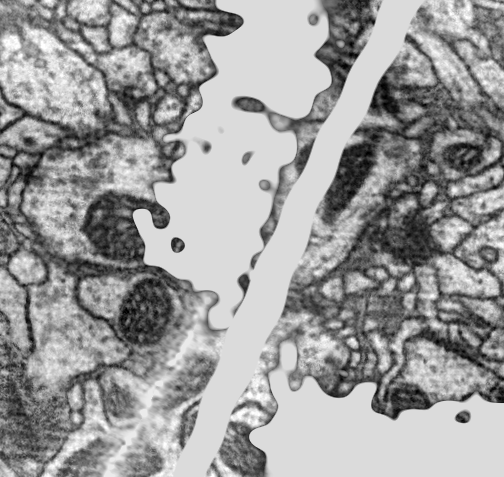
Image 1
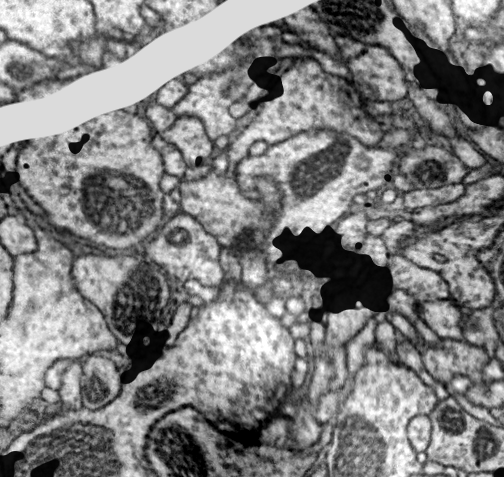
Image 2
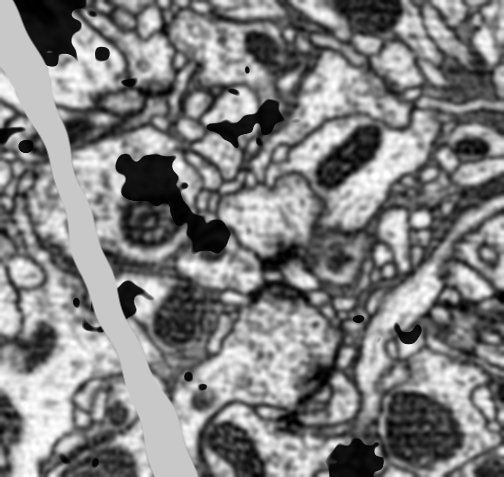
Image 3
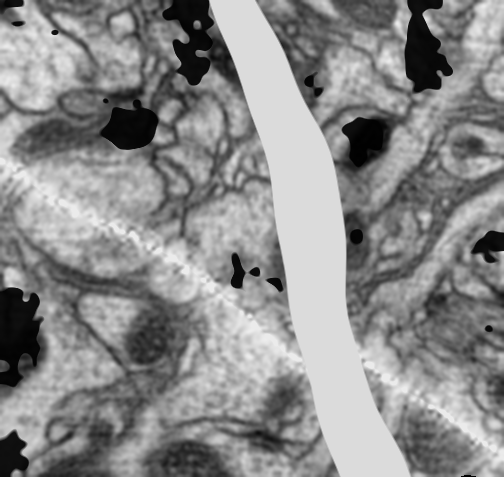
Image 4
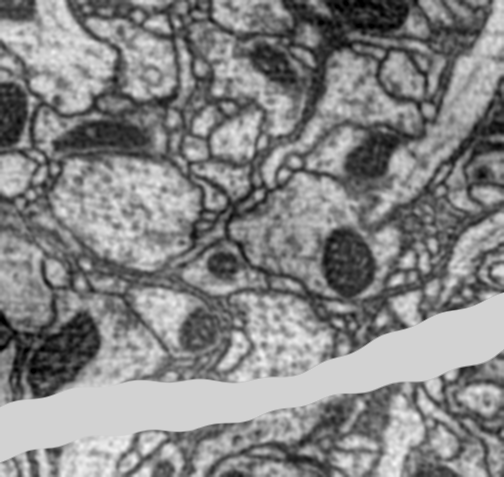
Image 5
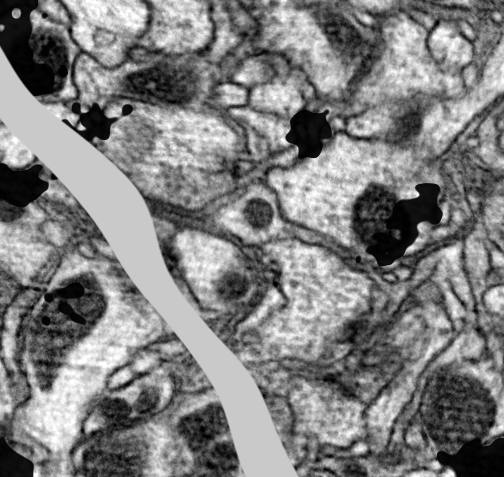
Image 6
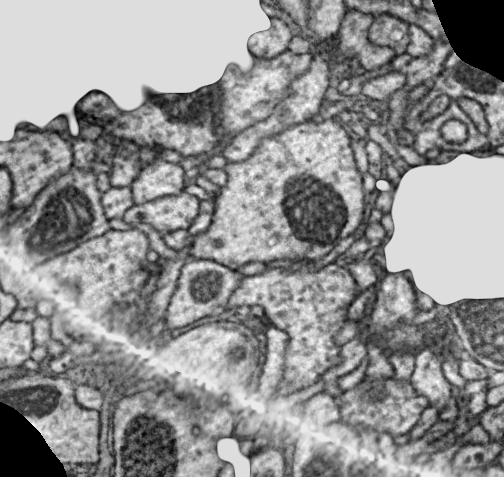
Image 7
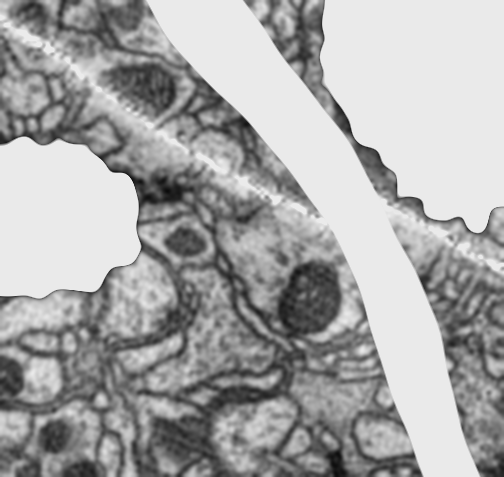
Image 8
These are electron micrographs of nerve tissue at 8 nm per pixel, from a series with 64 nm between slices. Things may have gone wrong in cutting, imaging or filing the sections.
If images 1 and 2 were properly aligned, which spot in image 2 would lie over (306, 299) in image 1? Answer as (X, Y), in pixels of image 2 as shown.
(254, 291)

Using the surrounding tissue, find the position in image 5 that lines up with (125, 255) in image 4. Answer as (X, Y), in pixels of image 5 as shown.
(162, 253)

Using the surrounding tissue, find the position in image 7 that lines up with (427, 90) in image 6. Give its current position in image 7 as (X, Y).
(273, 78)

